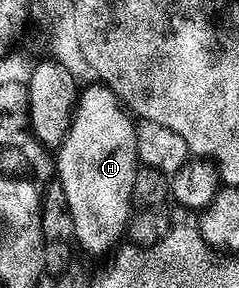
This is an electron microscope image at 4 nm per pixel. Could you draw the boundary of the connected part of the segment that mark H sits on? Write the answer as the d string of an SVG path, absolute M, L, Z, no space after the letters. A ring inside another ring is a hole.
M95 86L79 92L72 124L54 155L54 171L60 174L57 176L62 189L66 189L78 247L80 242L82 250L107 256L125 238L134 211L131 189L138 168L136 123L109 87Z

